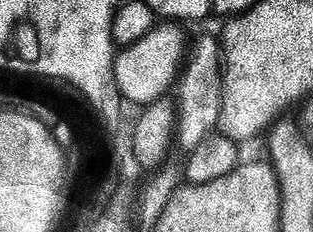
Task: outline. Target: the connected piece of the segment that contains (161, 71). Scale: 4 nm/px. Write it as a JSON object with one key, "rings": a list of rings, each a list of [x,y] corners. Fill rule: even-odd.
{"rings":[[[166,21],[155,26],[154,30],[148,33],[136,45],[121,48],[117,52],[114,61],[114,74],[118,82],[119,89],[127,104],[138,103],[145,105],[154,103],[163,98],[166,91],[179,82],[180,72],[188,59],[188,43],[186,47],[186,35],[181,31],[179,24],[174,21]]]}

